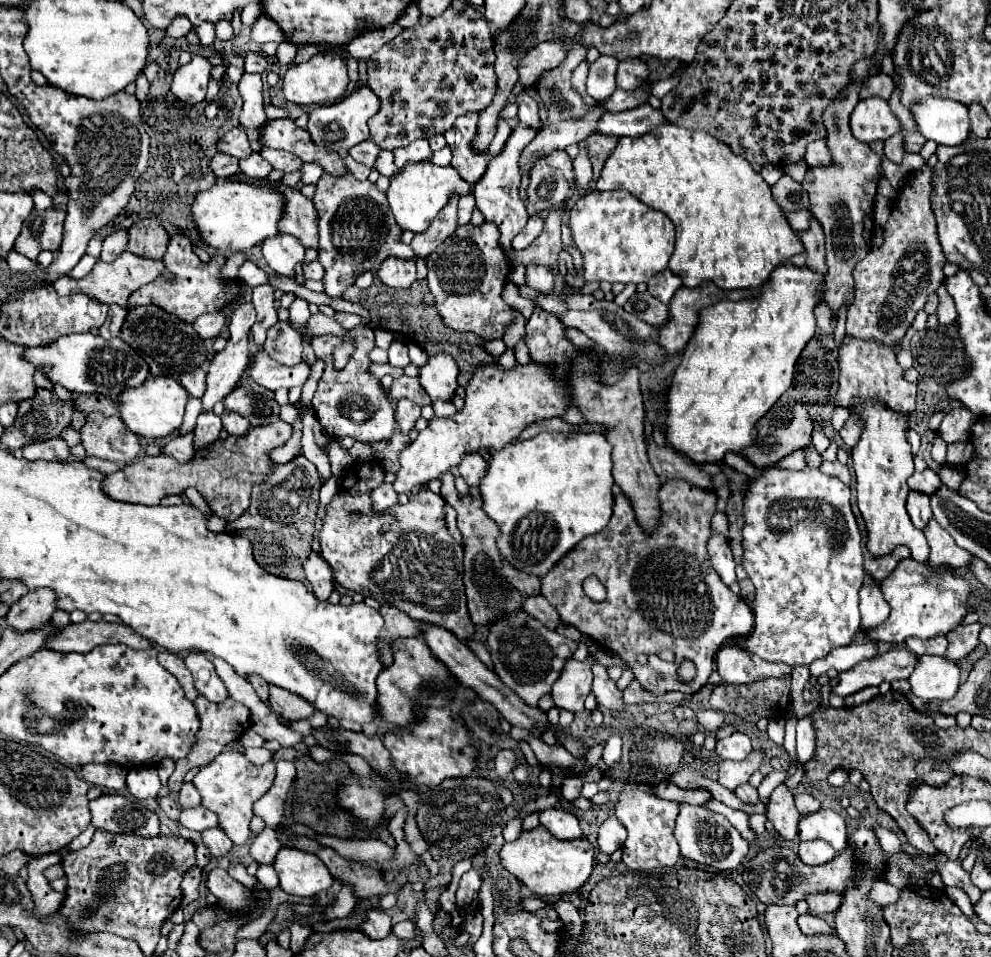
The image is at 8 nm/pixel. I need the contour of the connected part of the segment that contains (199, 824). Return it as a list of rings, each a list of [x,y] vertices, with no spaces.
[[[191,807],[191,809],[181,809],[179,813],[179,823],[187,829],[193,831],[205,831],[209,827],[217,827],[217,815],[205,807]]]

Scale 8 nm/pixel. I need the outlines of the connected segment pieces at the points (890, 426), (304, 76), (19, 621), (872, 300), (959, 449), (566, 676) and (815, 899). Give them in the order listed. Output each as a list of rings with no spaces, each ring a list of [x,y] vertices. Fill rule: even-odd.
[[[865,399],[853,401],[851,413],[857,415],[863,423],[859,441],[877,441],[877,445],[855,445],[851,449],[853,469],[857,477],[857,503],[867,527],[867,549],[871,555],[879,557],[893,551],[897,545],[907,545],[913,559],[924,563],[929,557],[929,545],[925,535],[911,523],[905,511],[905,499],[909,493],[907,479],[913,475],[913,455],[907,441],[909,417],[903,413],[893,413],[883,401]]]
[[[317,53],[307,63],[293,65],[287,69],[283,77],[283,93],[285,99],[297,105],[323,105],[323,103],[335,103],[343,97],[347,89],[349,77],[347,77],[347,63],[345,59],[337,57],[337,53]]]
[[[49,587],[33,589],[15,601],[7,613],[7,623],[17,631],[37,629],[57,611],[57,595]]]
[[[923,165],[921,169],[913,171],[907,175],[905,183],[899,189],[897,201],[893,205],[891,219],[883,227],[883,245],[877,249],[871,249],[869,255],[853,269],[853,277],[857,279],[857,293],[855,293],[855,303],[847,311],[847,335],[855,339],[875,339],[883,343],[889,349],[899,349],[899,343],[907,329],[911,327],[915,315],[919,309],[923,309],[927,297],[937,291],[937,287],[945,281],[943,275],[943,265],[945,265],[945,255],[937,237],[937,223],[935,223],[935,213],[931,207],[931,185],[933,179],[933,167]]]
[[[951,443],[947,447],[947,463],[949,465],[967,465],[969,461],[973,461],[975,457],[975,451],[973,451],[973,445],[971,443]]]
[[[587,657],[585,661],[569,659],[559,675],[559,679],[553,685],[553,701],[555,707],[567,709],[567,711],[581,711],[585,697],[591,693],[591,681],[593,673],[591,667],[597,663],[593,657]]]
[[[817,893],[807,895],[805,901],[809,903],[809,911],[813,915],[833,915],[841,907],[841,895],[839,893]]]

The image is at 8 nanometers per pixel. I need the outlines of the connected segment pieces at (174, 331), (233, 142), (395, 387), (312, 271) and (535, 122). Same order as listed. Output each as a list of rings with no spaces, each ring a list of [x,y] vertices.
[[[141,305],[127,309],[127,319],[121,329],[121,339],[131,345],[149,365],[151,375],[167,375],[179,379],[185,369],[195,369],[207,361],[205,341],[191,323],[177,319],[177,315],[159,309],[157,305]]]
[[[235,127],[235,129],[229,129],[217,143],[217,149],[223,151],[223,153],[229,153],[237,159],[243,159],[243,157],[249,157],[253,153],[251,145],[249,145],[249,139],[247,139],[247,133],[241,129],[241,127]]]
[[[401,375],[393,381],[393,385],[385,391],[385,395],[391,399],[391,401],[399,401],[399,399],[409,399],[417,405],[431,405],[431,399],[429,395],[425,393],[425,389],[421,387],[419,383],[419,377],[409,377],[409,375]]]
[[[311,261],[311,263],[303,263],[303,275],[305,279],[313,279],[313,281],[321,281],[323,279],[323,267],[319,261]]]
[[[519,93],[517,95],[517,105],[519,105],[519,121],[523,125],[529,125],[529,127],[539,127],[541,125],[541,117],[539,117],[539,107],[537,107],[537,101],[533,97],[529,97],[527,93]]]

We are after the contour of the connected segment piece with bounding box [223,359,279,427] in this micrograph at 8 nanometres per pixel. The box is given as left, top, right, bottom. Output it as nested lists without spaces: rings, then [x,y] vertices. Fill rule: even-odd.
[[[253,359],[249,361],[237,389],[233,389],[229,397],[225,397],[223,405],[227,411],[235,411],[247,417],[253,427],[269,425],[279,417],[279,403],[273,399],[273,391],[263,389],[251,379],[249,375],[251,367],[253,367]]]

